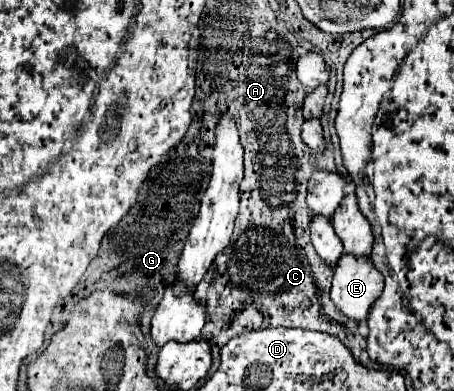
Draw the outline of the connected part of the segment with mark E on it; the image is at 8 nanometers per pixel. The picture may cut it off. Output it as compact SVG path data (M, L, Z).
M350 255L340 257L334 269L330 297L348 319L364 323L382 289L384 277L370 259Z

